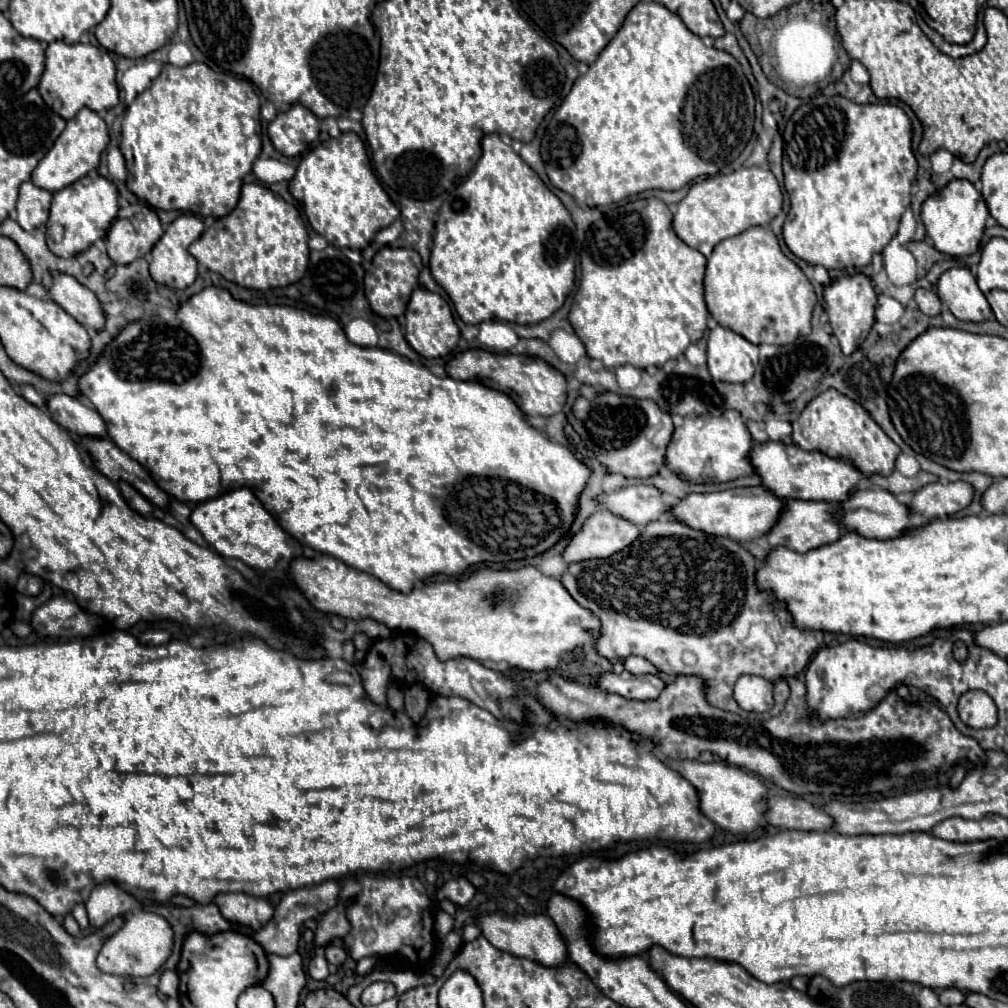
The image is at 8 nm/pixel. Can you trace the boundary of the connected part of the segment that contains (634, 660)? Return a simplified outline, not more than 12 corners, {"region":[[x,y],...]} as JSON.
{"region":[[628,657],[624,667],[638,673],[656,673],[656,667],[642,657]]}

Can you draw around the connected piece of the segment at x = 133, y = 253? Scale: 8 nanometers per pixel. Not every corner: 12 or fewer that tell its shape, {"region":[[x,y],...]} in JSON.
{"region":[[144,207],[142,219],[116,219],[108,257],[128,265],[158,243],[164,229]]}

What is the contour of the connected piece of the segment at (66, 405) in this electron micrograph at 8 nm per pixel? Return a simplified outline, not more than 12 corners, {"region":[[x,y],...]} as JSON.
{"region":[[68,395],[48,399],[48,413],[72,435],[108,437],[94,407]]}

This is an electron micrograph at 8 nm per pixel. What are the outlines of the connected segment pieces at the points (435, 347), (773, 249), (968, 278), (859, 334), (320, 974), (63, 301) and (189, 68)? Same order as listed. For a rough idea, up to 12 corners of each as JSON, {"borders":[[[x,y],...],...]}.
{"borders":[[[414,289],[406,341],[428,359],[446,357],[460,339],[450,305]],[[768,227],[706,265],[714,321],[754,345],[810,333],[814,287]],[[968,267],[942,273],[940,301],[962,321],[992,317]],[[866,275],[824,289],[842,351],[852,355],[874,325],[876,291]],[[324,947],[316,955],[308,965],[308,975],[314,981],[328,977],[328,961]],[[70,275],[54,277],[50,297],[80,325],[102,331],[98,297]],[[164,65],[122,119],[128,189],[226,217],[262,151],[250,81]]]}

